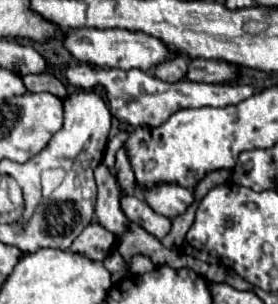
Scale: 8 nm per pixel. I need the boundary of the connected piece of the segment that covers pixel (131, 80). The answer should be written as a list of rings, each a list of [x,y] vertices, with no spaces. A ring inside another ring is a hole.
[[[79,65],[79,67],[67,67],[65,77],[71,85],[79,89],[95,89],[97,85],[103,85],[107,95],[109,95],[109,109],[113,117],[117,117],[121,123],[127,125],[149,125],[149,127],[159,127],[163,121],[167,121],[169,115],[173,115],[179,109],[187,107],[227,107],[227,105],[237,105],[243,99],[251,97],[253,93],[261,91],[257,87],[249,85],[219,85],[219,83],[193,83],[193,81],[179,81],[179,83],[165,83],[159,81],[155,75],[145,73],[141,69],[99,69],[95,71],[89,65]]]

